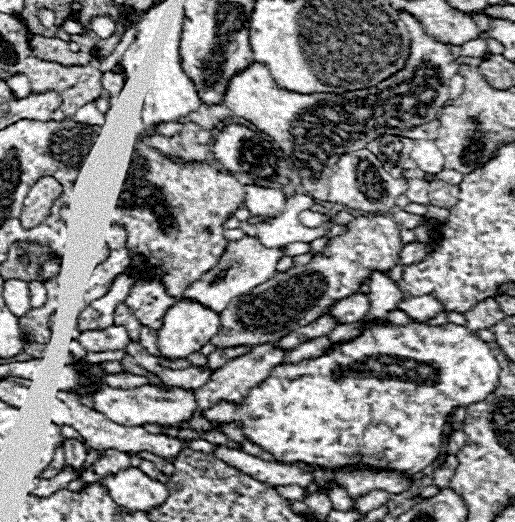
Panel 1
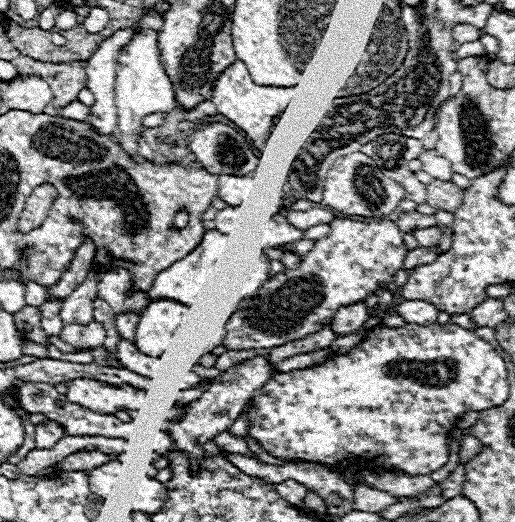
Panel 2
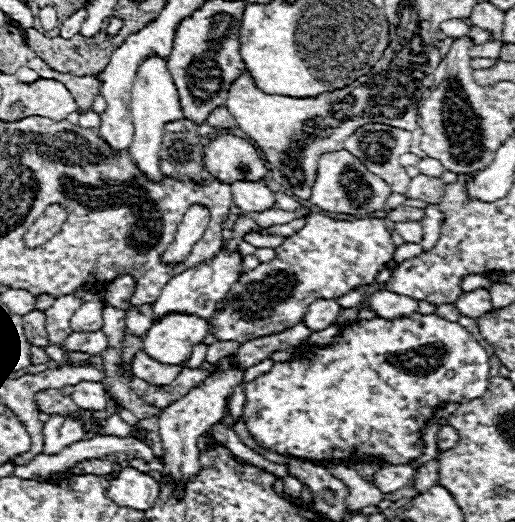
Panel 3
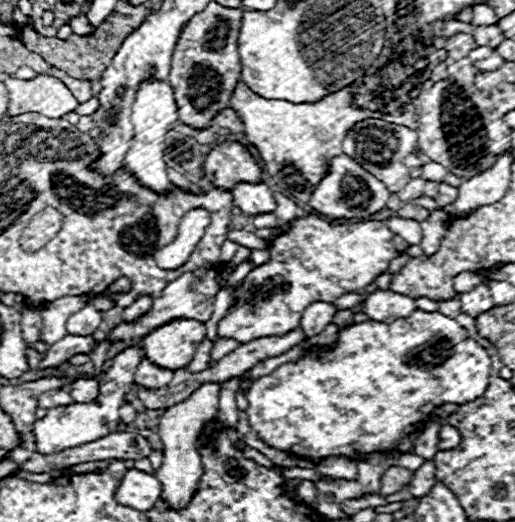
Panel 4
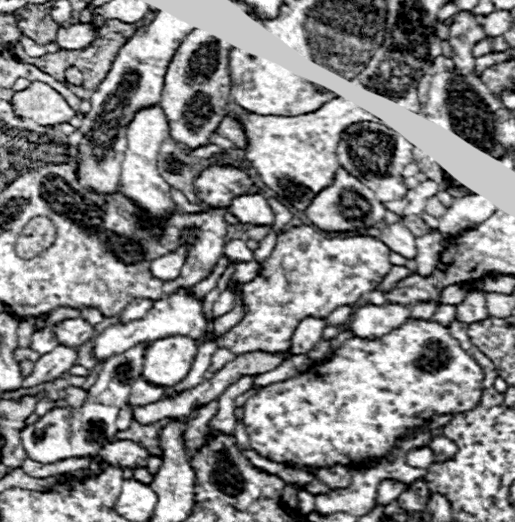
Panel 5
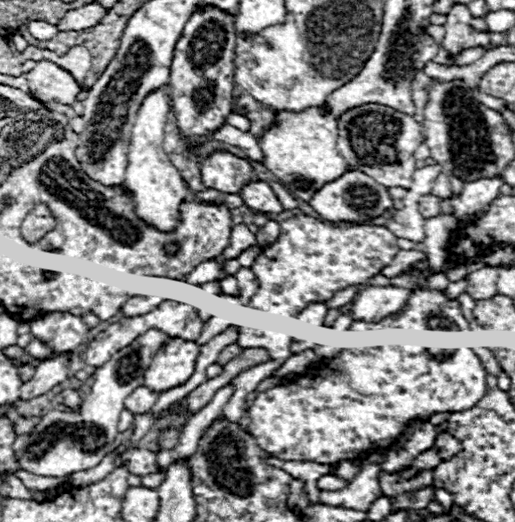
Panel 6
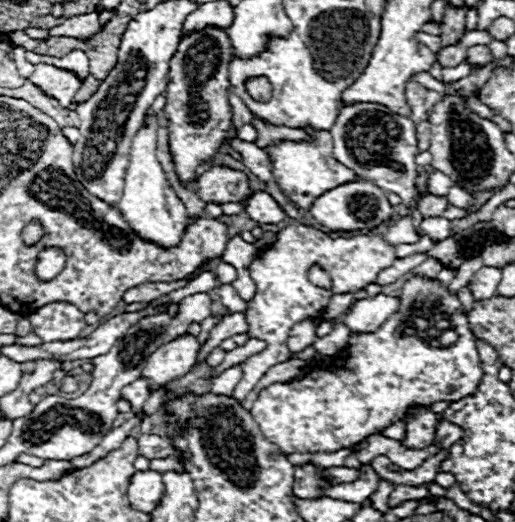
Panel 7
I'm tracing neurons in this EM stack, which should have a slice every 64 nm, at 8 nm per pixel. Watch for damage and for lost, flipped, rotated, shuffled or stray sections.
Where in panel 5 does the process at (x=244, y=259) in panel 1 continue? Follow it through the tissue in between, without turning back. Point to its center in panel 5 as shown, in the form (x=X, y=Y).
(x=182, y=316)

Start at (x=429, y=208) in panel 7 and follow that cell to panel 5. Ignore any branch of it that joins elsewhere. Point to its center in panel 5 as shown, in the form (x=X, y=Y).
(x=418, y=227)

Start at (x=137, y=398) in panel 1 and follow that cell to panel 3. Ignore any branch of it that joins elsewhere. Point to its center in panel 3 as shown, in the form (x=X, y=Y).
(x=89, y=395)

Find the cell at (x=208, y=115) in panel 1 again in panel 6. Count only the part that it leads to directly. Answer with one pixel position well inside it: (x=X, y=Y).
(x=261, y=121)

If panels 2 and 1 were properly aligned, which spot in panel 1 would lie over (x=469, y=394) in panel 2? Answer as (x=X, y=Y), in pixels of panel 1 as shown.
(x=462, y=390)

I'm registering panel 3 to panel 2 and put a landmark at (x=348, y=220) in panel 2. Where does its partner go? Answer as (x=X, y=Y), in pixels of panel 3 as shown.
(x=333, y=213)

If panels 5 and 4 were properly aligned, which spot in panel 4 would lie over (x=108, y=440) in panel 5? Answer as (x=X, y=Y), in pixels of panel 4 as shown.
(x=112, y=431)

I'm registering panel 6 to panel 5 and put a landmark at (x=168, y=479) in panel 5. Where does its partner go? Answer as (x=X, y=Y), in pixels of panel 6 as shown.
(x=171, y=483)

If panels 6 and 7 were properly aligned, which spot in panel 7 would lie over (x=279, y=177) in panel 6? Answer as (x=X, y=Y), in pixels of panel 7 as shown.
(x=278, y=183)

